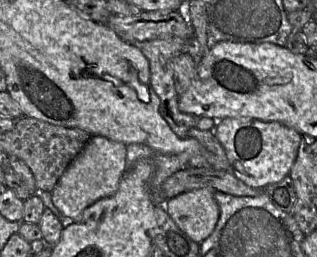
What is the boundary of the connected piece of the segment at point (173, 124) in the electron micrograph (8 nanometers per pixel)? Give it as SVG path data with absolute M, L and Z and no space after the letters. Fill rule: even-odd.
M165 38L165 39L155 39L143 42L127 42L135 47L137 47L145 55L149 61L150 66L150 84L157 94L160 100L160 113L168 123L172 131L180 138L189 138L187 136L188 130L190 128L197 126L197 120L199 116L194 116L192 114L184 113L179 110L178 107L178 94L175 90L174 84L174 73L172 67L172 61L175 57L183 53L189 54L189 44L190 40L184 40L181 38Z

